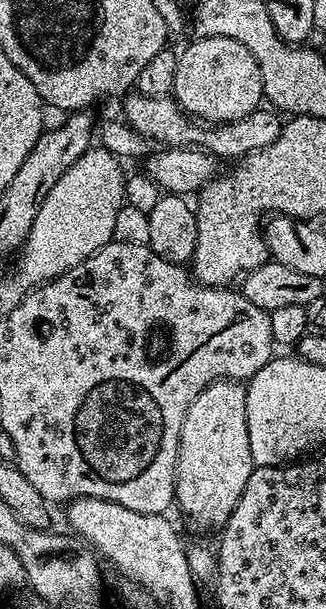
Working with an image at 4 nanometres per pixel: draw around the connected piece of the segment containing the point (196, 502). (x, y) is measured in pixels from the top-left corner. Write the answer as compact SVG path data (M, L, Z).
M237 380L213 382L195 396L191 408L187 408L187 416L181 421L175 506L197 530L217 532L225 527L255 468L247 432L245 392L246 387Z

